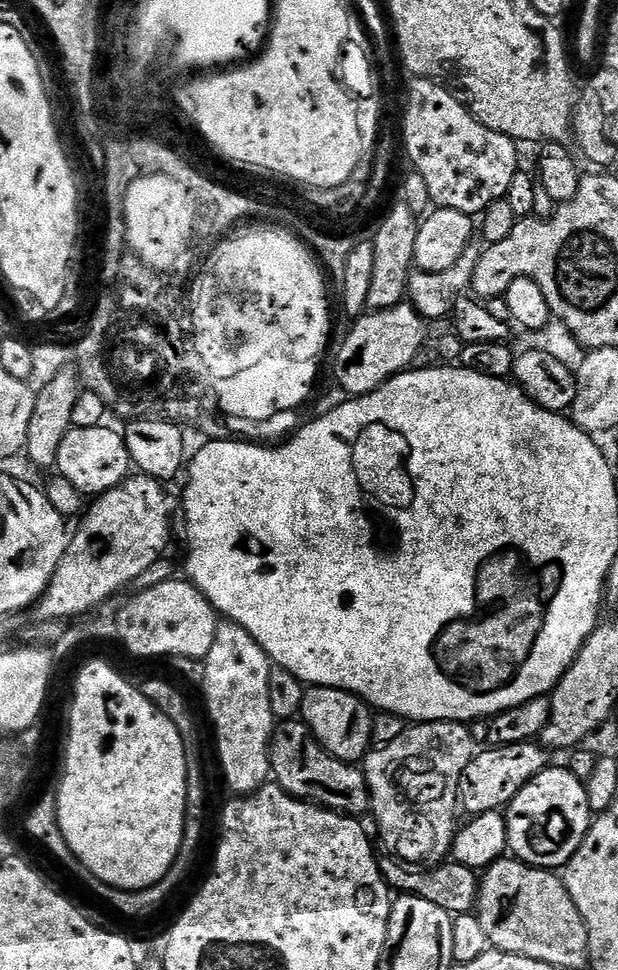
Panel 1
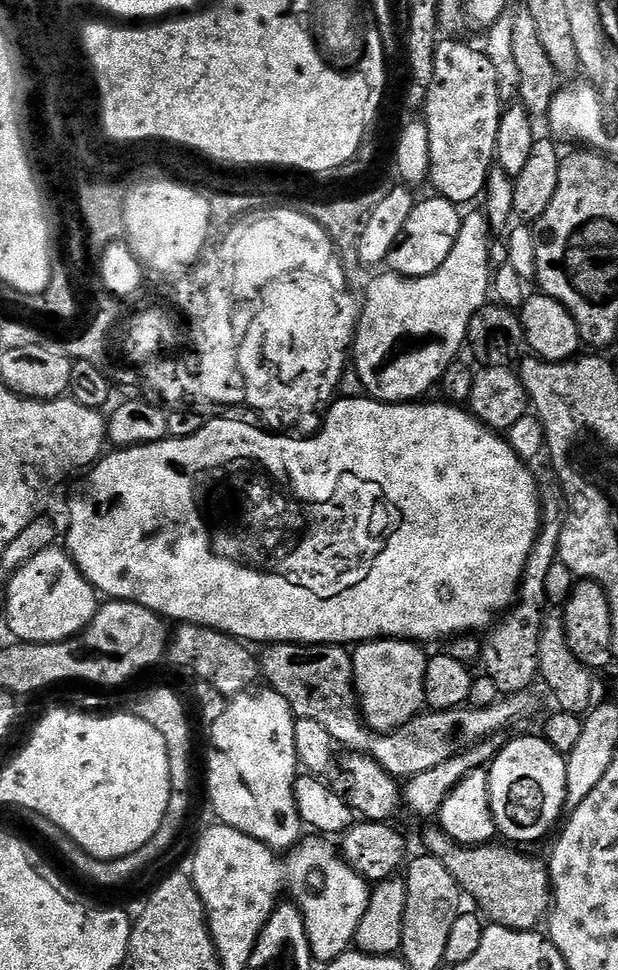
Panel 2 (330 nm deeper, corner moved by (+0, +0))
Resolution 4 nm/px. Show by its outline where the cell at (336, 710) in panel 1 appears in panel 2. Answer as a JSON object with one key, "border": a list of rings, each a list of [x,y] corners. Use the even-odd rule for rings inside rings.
{"border":[[[366,640],[355,645],[352,653],[352,682],[356,686],[356,698],[360,701],[360,710],[368,727],[377,734],[393,732],[406,726],[415,716],[425,711],[424,679],[429,653],[423,652],[421,645],[415,640]]]}

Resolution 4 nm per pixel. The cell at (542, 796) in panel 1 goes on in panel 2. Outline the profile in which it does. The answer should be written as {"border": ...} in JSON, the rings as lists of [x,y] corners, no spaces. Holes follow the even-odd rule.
{"border":[[[540,734],[520,736],[517,740],[509,739],[500,749],[488,768],[488,777],[490,806],[496,819],[496,831],[501,837],[505,836],[505,841],[516,846],[532,844],[561,823],[568,802],[567,765],[567,759]]]}

